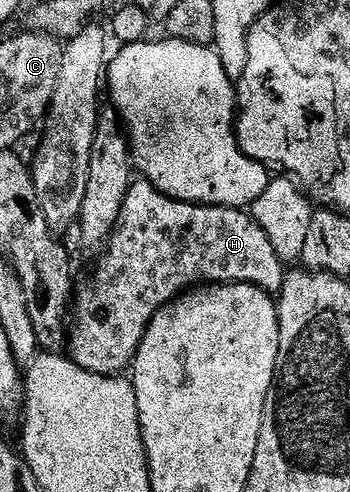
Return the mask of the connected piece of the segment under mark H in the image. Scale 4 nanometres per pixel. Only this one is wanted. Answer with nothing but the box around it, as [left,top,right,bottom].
[69,180,281,376]

